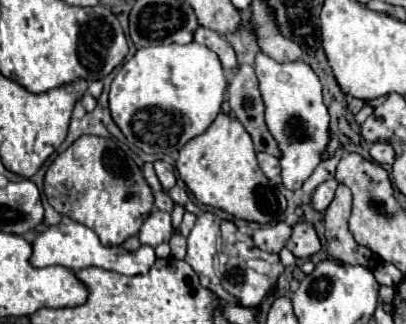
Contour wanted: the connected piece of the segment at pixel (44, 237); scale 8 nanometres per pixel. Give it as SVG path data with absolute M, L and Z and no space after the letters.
M74 221L42 227L42 231L36 231L36 239L32 241L32 247L34 247L34 253L32 253L30 263L34 267L62 265L74 273L88 269L88 267L100 267L100 269L122 273L122 275L140 275L140 273L148 273L148 269L156 261L156 253L148 245L142 245L134 253L126 251L124 247L106 247L100 243L98 235L90 227L86 227L82 223L74 223Z

